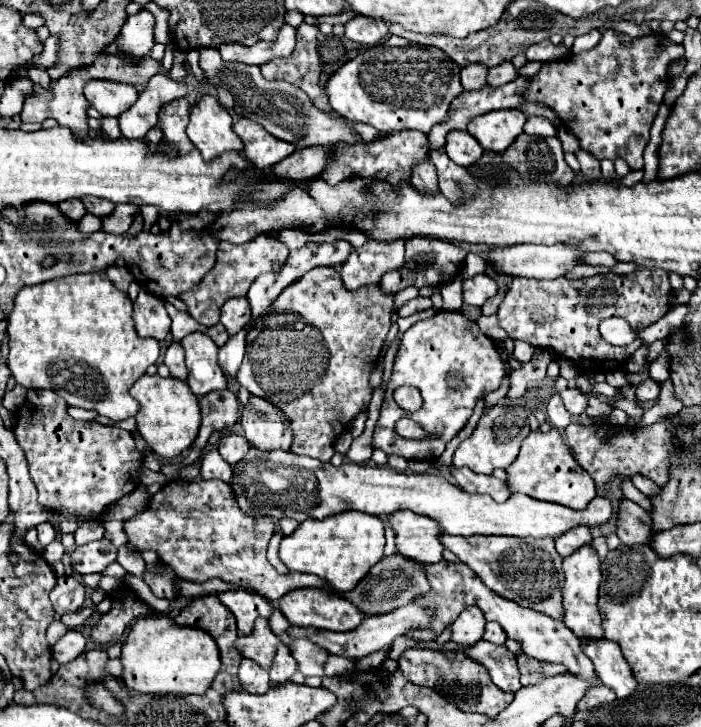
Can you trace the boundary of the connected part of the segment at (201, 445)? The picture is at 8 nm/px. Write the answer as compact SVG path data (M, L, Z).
M224 388L224 392L208 392L208 396L200 396L198 400L200 410L204 412L204 420L198 438L192 442L190 450L204 450L214 430L230 430L240 416L240 402L228 388Z

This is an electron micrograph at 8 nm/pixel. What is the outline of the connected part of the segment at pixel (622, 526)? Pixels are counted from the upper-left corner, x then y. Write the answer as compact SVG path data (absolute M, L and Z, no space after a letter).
M628 498L618 500L618 512L616 512L616 534L622 540L624 546L636 546L648 542L652 536L650 530L650 516L644 512L642 506L634 504Z

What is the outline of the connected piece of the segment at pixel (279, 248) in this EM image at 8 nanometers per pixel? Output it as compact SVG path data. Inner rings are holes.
M256 236L256 240L244 244L220 242L218 258L214 268L204 276L204 280L190 292L184 292L180 298L188 304L190 316L200 322L202 326L214 326L220 320L220 308L228 298L246 296L250 284L266 272L280 272L284 260L288 258L288 248L276 236Z

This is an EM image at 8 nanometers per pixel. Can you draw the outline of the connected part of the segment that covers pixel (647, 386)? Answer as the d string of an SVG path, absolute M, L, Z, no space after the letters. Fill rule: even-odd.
M644 380L642 384L638 384L636 388L636 400L638 402L646 402L646 400L656 400L658 398L658 384L654 380Z

